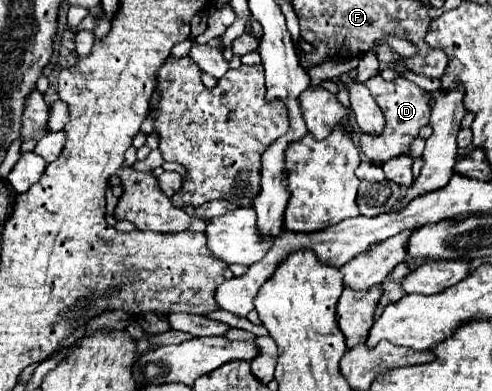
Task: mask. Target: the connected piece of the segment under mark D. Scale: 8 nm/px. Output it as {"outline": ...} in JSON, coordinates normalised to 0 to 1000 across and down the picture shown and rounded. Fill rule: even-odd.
{"outline":[[[770,189],[742,210],[742,220],[750,228],[754,243],[766,258],[766,269],[774,274],[778,294],[783,294],[783,330],[774,345],[758,350],[750,340],[734,340],[730,345],[730,381],[742,402],[758,407],[758,412],[791,412],[807,396],[823,396],[839,366],[839,355],[852,345],[852,330],[860,320],[872,315],[872,243],[848,223],[843,212],[827,207],[823,197],[807,197],[799,207],[783,207]]]}

